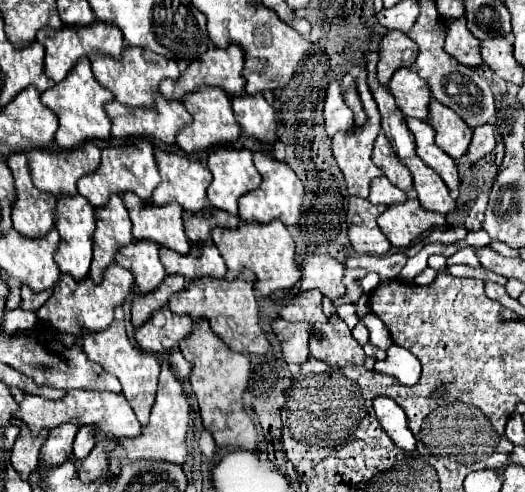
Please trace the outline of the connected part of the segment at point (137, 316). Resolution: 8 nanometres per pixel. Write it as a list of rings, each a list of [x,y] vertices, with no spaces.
[[[166,276],[166,280],[154,290],[154,294],[134,296],[134,302],[132,302],[132,324],[134,324],[134,328],[140,328],[142,324],[146,324],[148,318],[156,310],[166,308],[170,296],[182,292],[184,288],[186,288],[186,280],[184,278]]]

